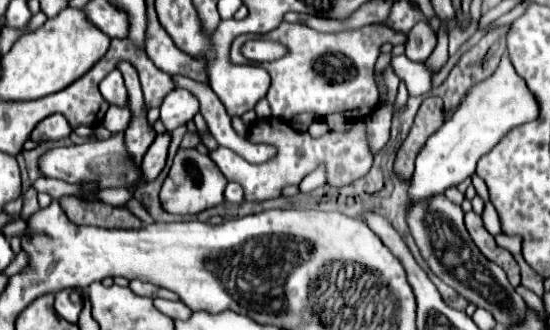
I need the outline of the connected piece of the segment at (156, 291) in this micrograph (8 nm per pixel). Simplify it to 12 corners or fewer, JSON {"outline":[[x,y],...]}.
{"outline":[[133,280],[129,288],[137,296],[179,300],[179,296],[161,286]]}

